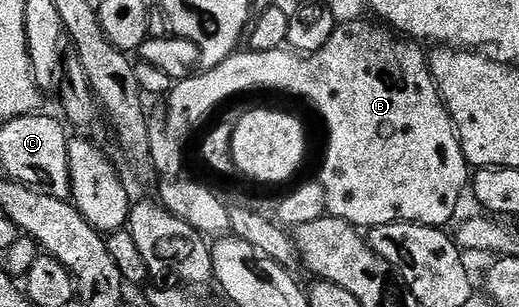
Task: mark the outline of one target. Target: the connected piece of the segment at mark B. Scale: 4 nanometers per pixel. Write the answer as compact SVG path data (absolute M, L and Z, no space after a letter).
M365 18L357 19L354 23L344 23L335 26L332 37L328 37L328 45L320 49L314 55L300 55L289 49L281 51L252 51L249 49L239 49L233 55L228 56L220 65L199 70L187 79L179 79L170 90L168 102L170 102L170 115L168 114L168 126L171 132L194 131L221 103L226 103L229 99L234 99L237 95L246 95L249 91L287 91L290 95L299 95L302 99L307 99L316 110L322 114L322 119L326 122L326 160L322 163L322 175L320 181L324 185L326 194L326 210L333 218L348 221L352 226L359 229L369 229L380 225L392 225L393 223L419 223L429 227L449 228L449 223L455 222L454 214L458 211L458 202L462 199L462 194L467 194L468 184L472 179L472 168L467 163L462 146L458 140L458 133L454 129L454 122L450 120L448 109L444 105L442 95L438 91L436 81L430 72L430 61L427 52L421 51L417 42L395 33L389 26L381 22L366 23Z

